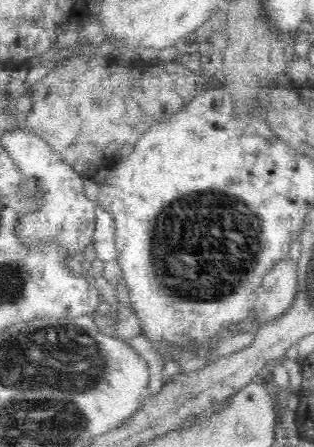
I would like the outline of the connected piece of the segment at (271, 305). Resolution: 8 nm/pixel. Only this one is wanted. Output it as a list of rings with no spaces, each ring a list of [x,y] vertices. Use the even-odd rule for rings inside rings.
[[[289,257],[281,260],[261,280],[253,308],[256,327],[283,316],[297,295],[298,265]]]

